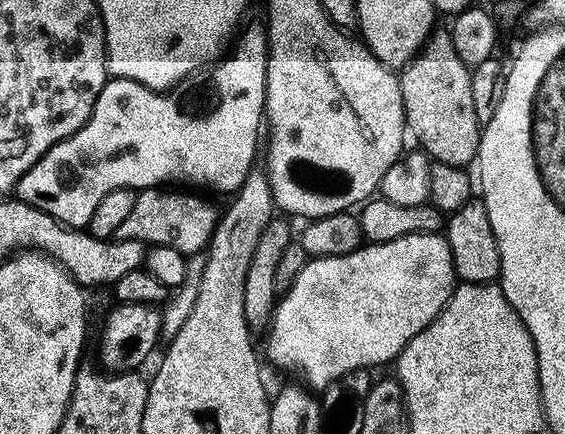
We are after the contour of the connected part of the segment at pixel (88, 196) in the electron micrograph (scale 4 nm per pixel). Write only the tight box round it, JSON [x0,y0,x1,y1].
[16,22,266,229]

